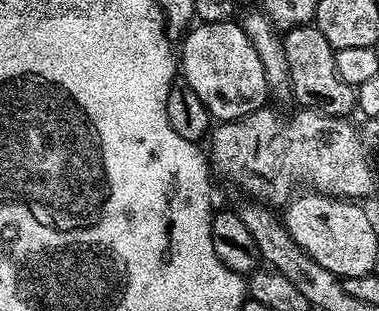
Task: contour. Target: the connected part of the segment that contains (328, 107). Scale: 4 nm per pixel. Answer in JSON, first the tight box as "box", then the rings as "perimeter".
{"box":[282,26,356,117],"perimeter":[[[296,26],[282,36],[284,54],[288,57],[290,75],[289,95],[294,96],[297,107],[319,112],[325,116],[349,117],[356,108],[356,89],[336,74],[335,49],[320,34],[317,26]]]}

